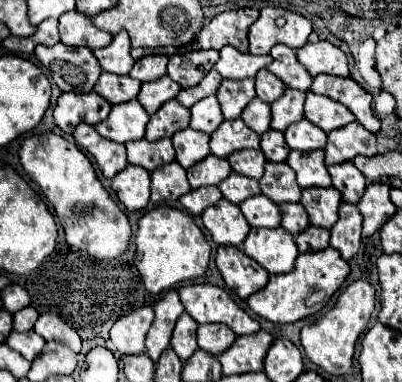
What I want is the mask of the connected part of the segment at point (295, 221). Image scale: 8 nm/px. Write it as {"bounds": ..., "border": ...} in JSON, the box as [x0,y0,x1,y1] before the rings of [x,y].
{"bounds":[280,202,310,236],"border":[[[300,202],[280,204],[280,214],[282,214],[282,228],[294,236],[298,236],[302,230],[306,230],[310,226],[308,214]]]}

